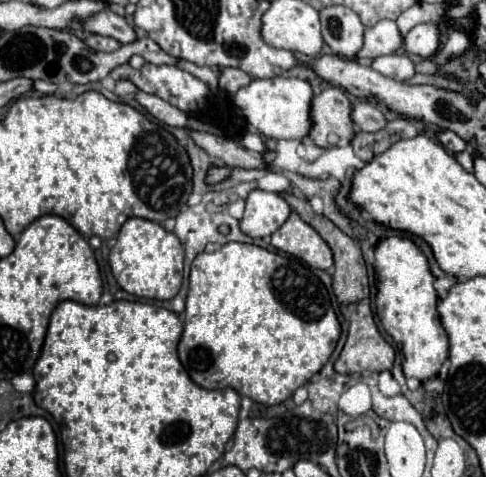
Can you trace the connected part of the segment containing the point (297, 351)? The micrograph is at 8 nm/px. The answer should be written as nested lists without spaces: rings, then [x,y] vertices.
[[[226,243],[218,251],[200,253],[194,259],[178,357],[196,385],[204,389],[232,387],[256,403],[278,405],[326,365],[336,349],[334,339],[338,343],[340,323],[332,311],[330,295],[302,261],[246,243]]]

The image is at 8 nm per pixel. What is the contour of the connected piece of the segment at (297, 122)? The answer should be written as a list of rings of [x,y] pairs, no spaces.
[[[274,77],[274,79],[252,79],[250,85],[240,87],[232,95],[232,107],[244,121],[258,133],[272,139],[302,139],[310,129],[310,101],[312,87],[302,79]]]

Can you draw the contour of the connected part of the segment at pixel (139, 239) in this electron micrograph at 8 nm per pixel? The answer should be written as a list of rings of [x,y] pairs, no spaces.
[[[130,217],[120,229],[108,261],[118,285],[136,297],[164,301],[172,299],[180,291],[182,265],[184,265],[182,243],[174,233],[166,231],[160,223]]]

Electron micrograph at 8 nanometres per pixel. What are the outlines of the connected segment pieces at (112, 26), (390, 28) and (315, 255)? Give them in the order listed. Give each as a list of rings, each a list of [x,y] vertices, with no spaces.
[[[110,9],[86,19],[82,23],[82,27],[90,33],[98,33],[98,35],[104,35],[104,37],[114,37],[118,39],[118,43],[126,45],[126,43],[134,43],[136,41],[136,31],[134,27],[130,27],[126,23],[124,17],[112,13]]]
[[[382,19],[374,27],[366,27],[364,31],[364,45],[356,53],[356,59],[362,57],[380,57],[380,55],[390,55],[402,45],[402,35],[396,27],[394,21]]]
[[[294,211],[286,219],[286,223],[272,235],[272,247],[306,261],[316,269],[326,271],[332,267],[330,247]]]

